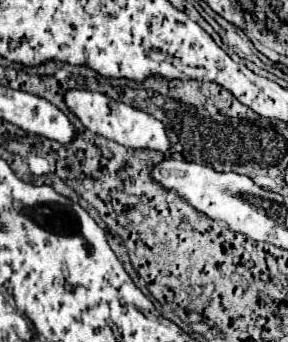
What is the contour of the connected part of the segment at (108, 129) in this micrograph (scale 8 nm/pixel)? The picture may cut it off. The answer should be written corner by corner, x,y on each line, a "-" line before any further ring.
68,89
64,93
64,101
68,105
68,109
84,123
86,129
112,139
120,145
126,147
134,147
134,149
156,149
156,151
166,151
170,147
170,141
166,137
164,125
150,117
148,113
134,109
130,105
124,105
122,101
110,99
104,93
94,93
94,91
86,91
86,89

